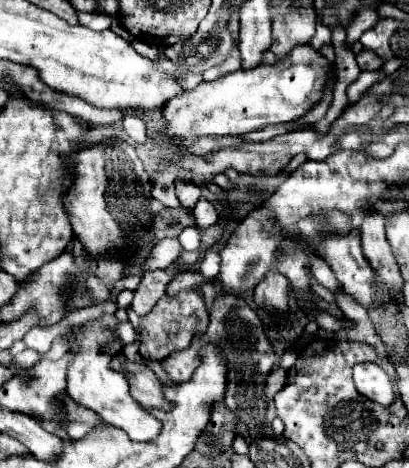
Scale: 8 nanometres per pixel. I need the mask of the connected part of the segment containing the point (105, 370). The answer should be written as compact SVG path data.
M108 314L101 319L88 322L71 333L77 335L71 343L73 343L73 351L77 351L79 357L75 361L71 361L69 369L67 369L67 395L75 403L95 411L107 425L123 429L133 441L153 441L161 431L161 423L153 415L149 415L129 395L129 383L125 379L125 375L111 369L109 355L121 353L125 345L123 345L123 341L113 341L115 337L111 337L111 341L107 337L107 341L105 341L103 337L98 336L98 332L105 328L105 323L114 324L114 328L119 324L114 316Z

